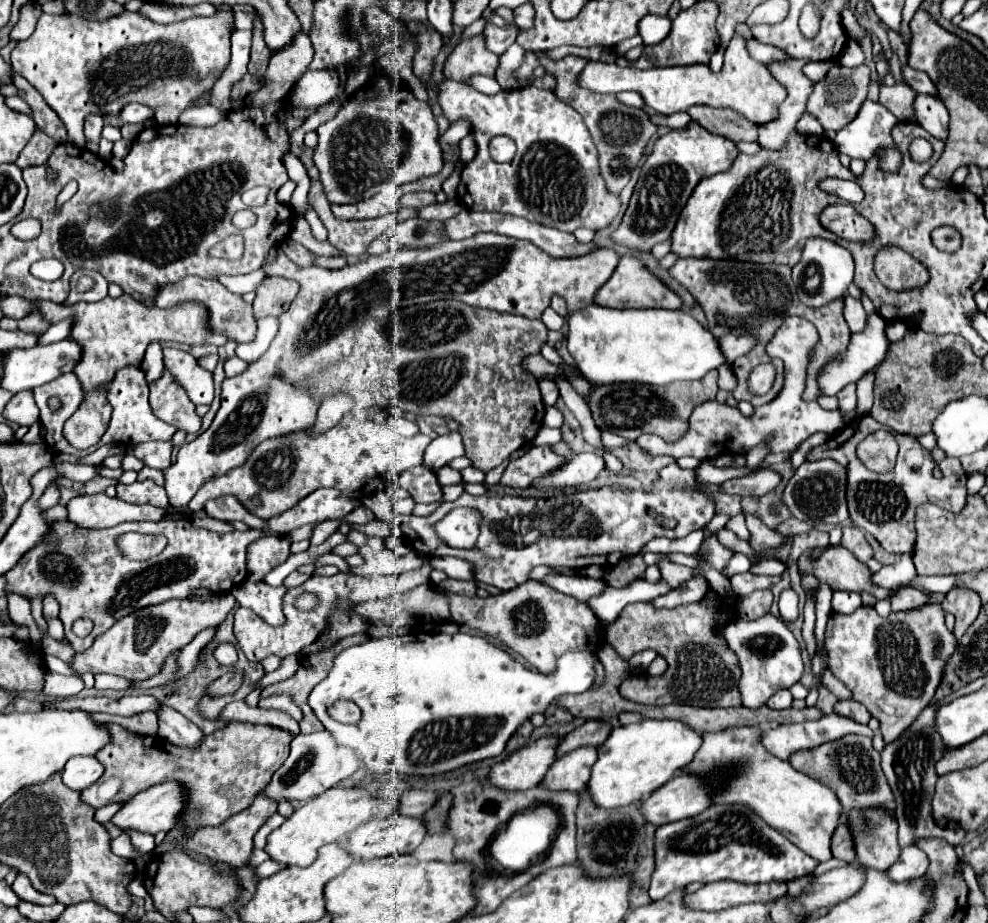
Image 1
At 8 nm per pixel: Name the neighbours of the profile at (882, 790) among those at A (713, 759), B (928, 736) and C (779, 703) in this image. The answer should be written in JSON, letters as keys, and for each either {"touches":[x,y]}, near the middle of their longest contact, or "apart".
{"A":{"touches":[820,782]},"B":{"touches":[887,782]},"C":"apart"}

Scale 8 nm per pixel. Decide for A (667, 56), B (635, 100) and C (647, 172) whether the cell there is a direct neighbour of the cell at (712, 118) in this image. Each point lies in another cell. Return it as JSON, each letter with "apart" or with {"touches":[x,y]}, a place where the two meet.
{"A":"apart","B":"apart","C":{"touches":[713,130]}}

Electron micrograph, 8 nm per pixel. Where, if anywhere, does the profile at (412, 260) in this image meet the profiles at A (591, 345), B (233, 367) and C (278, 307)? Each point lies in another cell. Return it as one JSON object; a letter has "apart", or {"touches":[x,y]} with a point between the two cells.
{"A":{"touches":[581,308]},"B":{"touches":[239,373]},"C":{"touches":[291,279]}}

